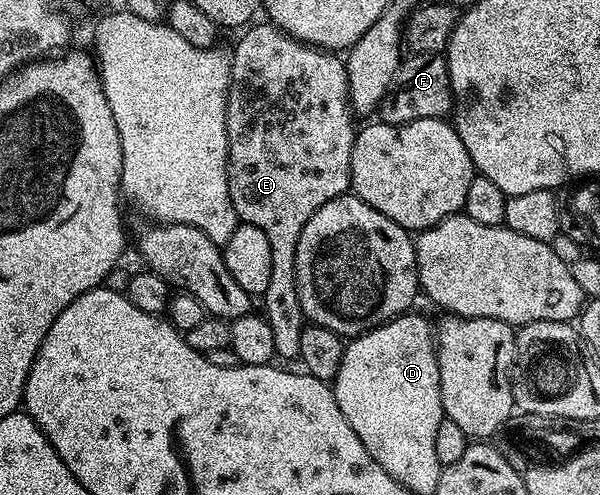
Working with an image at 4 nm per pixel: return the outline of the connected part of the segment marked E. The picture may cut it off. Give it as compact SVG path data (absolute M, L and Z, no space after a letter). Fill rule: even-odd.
M263 21L263 24L257 24L252 24L240 34L242 37L230 54L232 75L229 83L228 103L225 105L227 143L229 144L229 194L231 195L233 209L237 212L238 222L259 227L259 231L263 231L263 235L267 235L267 243L271 246L271 280L268 281L267 291L263 294L263 301L265 301L263 315L271 323L271 331L275 331L277 357L297 359L300 358L299 335L303 335L307 322L303 307L299 303L299 291L295 279L295 247L299 243L299 235L303 231L307 219L311 219L311 215L315 215L315 211L319 211L319 207L323 207L323 203L327 203L336 197L344 197L350 192L351 151L357 138L357 129L355 124L353 125L355 114L352 105L349 103L349 84L347 83L344 60L334 52L322 50L316 46L306 45L303 41L295 40L272 22Z

